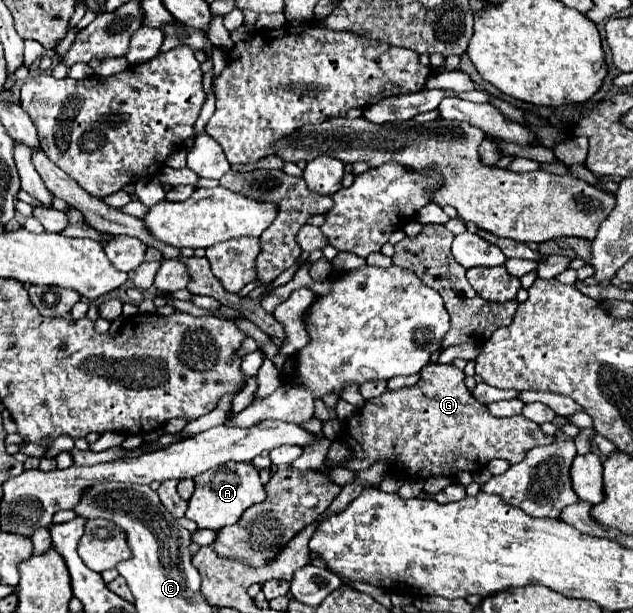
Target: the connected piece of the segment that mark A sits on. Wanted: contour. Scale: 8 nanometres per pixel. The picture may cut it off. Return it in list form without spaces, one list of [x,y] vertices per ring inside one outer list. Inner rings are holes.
[[[227,462],[223,466],[219,466],[213,472],[211,478],[211,470],[199,474],[195,478],[195,492],[189,498],[189,508],[187,508],[187,518],[197,522],[199,528],[209,528],[209,530],[221,530],[225,526],[235,524],[241,514],[253,506],[265,500],[265,488],[259,480],[259,470],[253,464],[247,462]]]

